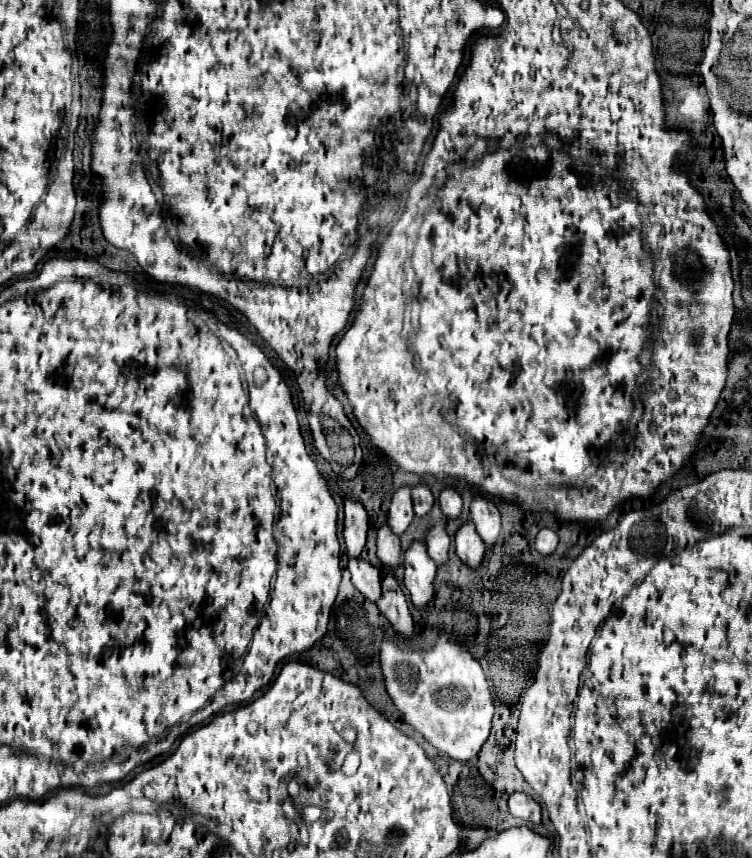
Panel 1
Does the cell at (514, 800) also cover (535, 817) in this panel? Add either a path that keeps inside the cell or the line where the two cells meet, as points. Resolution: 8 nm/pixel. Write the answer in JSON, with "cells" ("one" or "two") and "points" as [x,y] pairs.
{"cells":"one","points":[[537,810]]}

